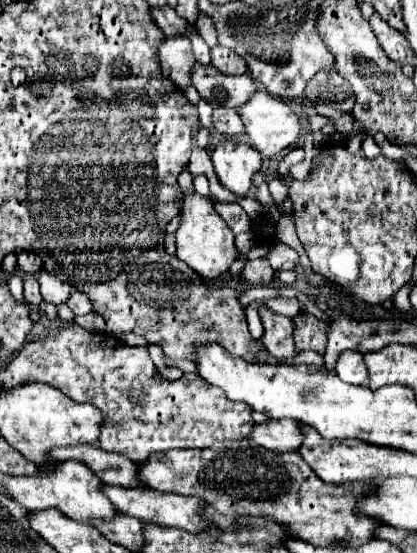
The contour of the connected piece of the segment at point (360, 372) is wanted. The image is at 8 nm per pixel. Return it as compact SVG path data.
M344 350L336 362L336 374L348 384L366 386L368 371L358 350Z

